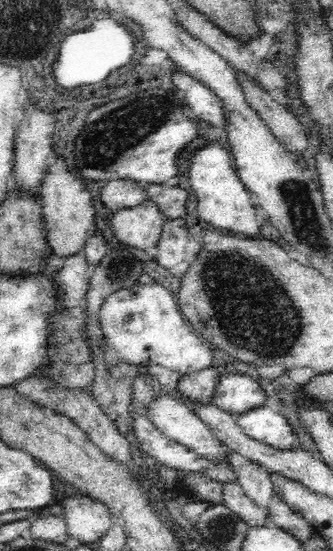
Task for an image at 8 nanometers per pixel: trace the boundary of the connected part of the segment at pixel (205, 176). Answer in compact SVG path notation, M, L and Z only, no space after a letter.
M213 143L196 151L189 160L189 182L198 198L199 216L216 228L238 232L240 236L256 236L262 227L256 220L256 206L250 187L238 176L238 169L232 166L232 154L220 144Z

